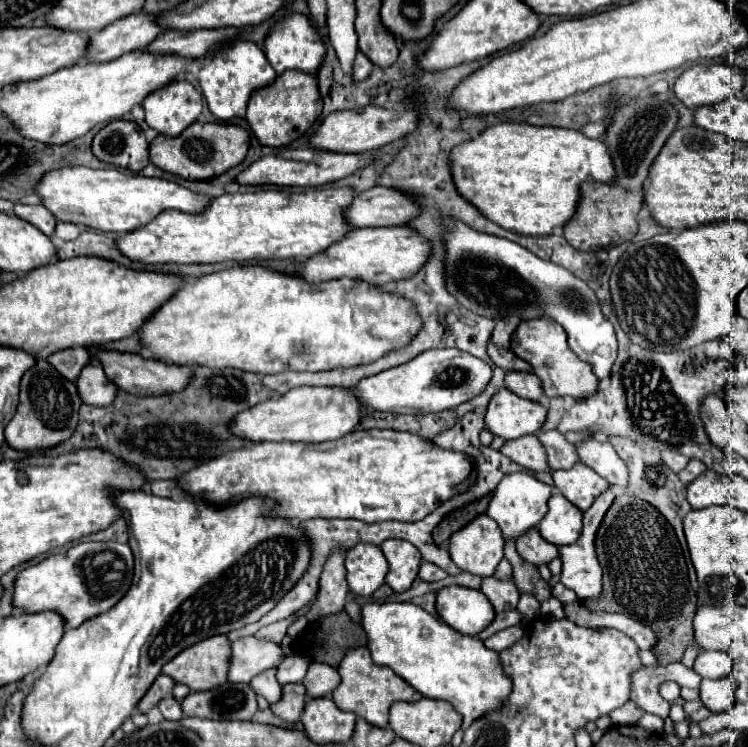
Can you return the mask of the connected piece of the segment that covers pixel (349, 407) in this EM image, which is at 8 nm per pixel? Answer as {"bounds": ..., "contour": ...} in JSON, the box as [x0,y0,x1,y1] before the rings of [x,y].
{"bounds":[232,386,368,442],"contour":[[[300,386],[280,398],[260,402],[240,412],[232,424],[232,432],[256,442],[326,442],[354,432],[366,414],[368,412],[356,404],[356,396],[352,396],[350,388]]]}

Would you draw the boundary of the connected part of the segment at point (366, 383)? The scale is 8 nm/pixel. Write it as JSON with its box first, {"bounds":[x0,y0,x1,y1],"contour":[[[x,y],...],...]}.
{"bounds":[354,348,492,414],"contour":[[[440,348],[440,350],[426,350],[408,364],[360,380],[354,392],[360,404],[370,412],[382,410],[382,412],[410,414],[412,408],[416,414],[428,414],[428,412],[450,410],[460,406],[462,402],[472,400],[474,396],[486,390],[490,380],[492,380],[492,368],[484,360],[460,352],[456,348]]]}

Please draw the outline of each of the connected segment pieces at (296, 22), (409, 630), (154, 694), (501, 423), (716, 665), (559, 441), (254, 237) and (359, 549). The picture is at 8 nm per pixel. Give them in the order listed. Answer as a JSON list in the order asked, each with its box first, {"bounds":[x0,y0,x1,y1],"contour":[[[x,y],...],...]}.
[{"bounds":[264,14,326,74],"contour":[[[290,14],[282,22],[278,22],[268,34],[264,42],[264,50],[266,50],[268,62],[278,74],[286,70],[300,70],[306,74],[316,74],[320,66],[324,64],[324,56],[326,56],[326,46],[324,46],[322,36],[312,26],[312,22],[302,14]]]},{"bounds":[362,602,512,730],"contour":[[[372,602],[362,606],[362,626],[368,634],[368,648],[372,652],[372,660],[376,664],[390,666],[396,674],[400,674],[410,686],[414,686],[426,698],[438,698],[450,702],[464,718],[462,730],[466,730],[474,720],[488,716],[490,712],[498,712],[510,692],[512,692],[512,678],[504,674],[500,664],[500,654],[486,648],[484,642],[476,636],[466,636],[438,620],[436,616],[428,614],[424,608],[412,602]]]},{"bounds":[138,674,174,712],"contour":[[[160,674],[156,680],[154,680],[154,684],[150,686],[150,690],[146,692],[146,696],[138,702],[138,710],[140,712],[148,712],[152,706],[156,706],[158,704],[158,700],[162,700],[164,696],[168,696],[168,694],[172,694],[172,688],[174,688],[174,680],[172,678],[168,678],[168,676],[164,676],[164,674]]]},{"bounds":[486,388,546,440],"contour":[[[500,388],[486,410],[486,428],[504,440],[536,434],[546,420],[546,406]]]},{"bounds":[694,650,732,678],"contour":[[[706,650],[702,654],[698,654],[696,662],[694,662],[694,670],[702,676],[702,678],[722,678],[732,670],[732,658],[726,652],[712,652]]]},{"bounds":[538,430,580,470],"contour":[[[548,430],[548,432],[540,432],[538,438],[548,452],[548,464],[552,470],[568,470],[580,462],[576,446],[568,442],[562,432]]]},{"bounds":[116,186,356,264],"contour":[[[350,186],[344,188],[314,188],[304,192],[258,190],[246,194],[224,194],[212,200],[204,214],[184,214],[178,210],[164,210],[144,228],[128,232],[116,244],[130,260],[158,264],[204,264],[226,260],[308,260],[336,240],[342,240],[354,228],[340,220],[340,208],[356,196]]]},{"bounds":[346,544,388,598],"contour":[[[356,544],[346,554],[346,572],[350,592],[370,598],[374,590],[384,584],[384,578],[388,574],[388,562],[378,546]]]}]

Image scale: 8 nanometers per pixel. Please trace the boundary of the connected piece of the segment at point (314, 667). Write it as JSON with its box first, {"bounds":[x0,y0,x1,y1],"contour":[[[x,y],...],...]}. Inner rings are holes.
{"bounds":[302,660,340,698],"contour":[[[312,660],[302,684],[306,686],[306,696],[308,696],[308,698],[330,696],[332,690],[340,684],[340,674],[338,674],[338,670],[332,668],[330,664]]]}

